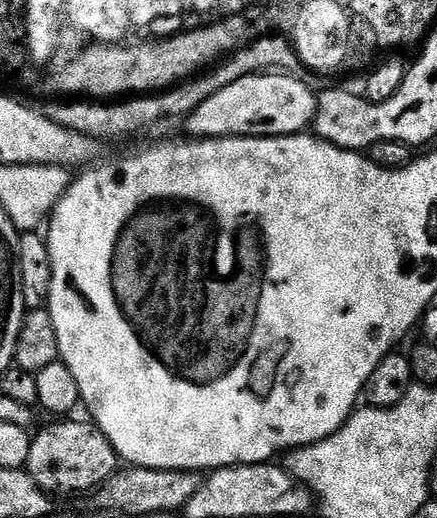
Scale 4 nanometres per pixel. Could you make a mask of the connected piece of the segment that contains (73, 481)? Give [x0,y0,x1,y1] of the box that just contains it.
[25,420,119,496]

